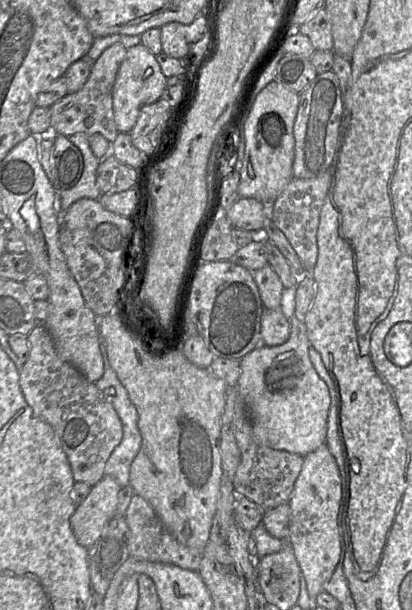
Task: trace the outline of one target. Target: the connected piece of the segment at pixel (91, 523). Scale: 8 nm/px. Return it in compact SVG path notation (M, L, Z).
M104 475L91 487L85 500L76 506L70 524L77 542L91 550L109 520L116 514L120 484L110 475Z

